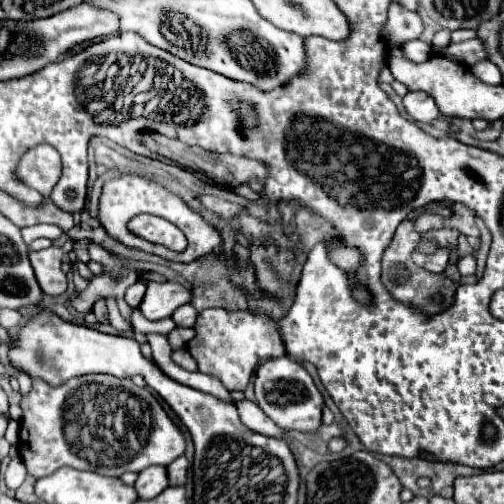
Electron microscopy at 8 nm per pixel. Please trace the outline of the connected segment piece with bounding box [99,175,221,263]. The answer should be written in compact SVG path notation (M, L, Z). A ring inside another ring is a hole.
M125 175L125 177L119 177L119 179L109 179L109 181L103 185L99 202L99 220L103 227L107 227L109 235L113 235L115 239L119 239L123 245L142 250L149 254L161 255L161 257L171 259L171 261L189 263L189 261L193 261L193 259L197 259L197 257L201 257L201 255L207 255L207 253L213 253L213 251L219 253L219 245L221 245L221 237L219 237L219 233L215 231L215 227L212 224L207 223L207 221L205 221L201 215L197 215L195 211L191 211L181 199L178 199L173 193L169 193L167 189L163 189L161 185L157 185L157 183L153 183L153 181L147 181L147 179L143 179L143 177L137 177L137 175ZM137 213L159 215L159 217L165 217L167 221L171 221L173 225L177 225L177 227L185 233L187 241L189 241L187 249L181 251L181 253L175 253L175 251L169 251L169 249L164 246L146 242L139 236L131 233L127 228L127 223L129 223Z

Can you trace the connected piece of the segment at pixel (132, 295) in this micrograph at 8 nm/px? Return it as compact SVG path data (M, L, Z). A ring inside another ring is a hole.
M133 283L133 285L127 289L127 293L125 293L125 301L127 301L131 307L137 307L139 301L141 301L141 297L143 297L143 293L145 293L145 283Z

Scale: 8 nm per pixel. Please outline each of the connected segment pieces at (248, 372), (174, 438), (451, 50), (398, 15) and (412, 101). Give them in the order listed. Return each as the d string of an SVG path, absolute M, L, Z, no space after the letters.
M205 309L199 313L193 329L195 337L189 341L187 351L195 357L201 373L219 377L229 391L243 391L247 387L261 357L285 355L285 347L275 329L275 323L257 311Z
M97 373L69 379L59 387L53 387L41 379L33 379L31 391L21 397L21 411L23 417L19 431L19 455L27 467L27 473L35 479L51 475L63 465L119 477L125 471L137 473L149 465L169 465L185 451L185 439L181 429L169 419L169 415L155 397L145 387L137 387L131 379Z
M473 37L463 43L449 43L449 47L443 49L443 55L451 57L453 61L465 63L465 65L473 65L477 61L487 59L485 45L483 45L483 41L479 41L479 37Z
M396 2L390 5L387 25L383 31L389 45L401 47L411 39L419 39L421 33L423 33L423 21L415 11L409 11Z
M409 91L403 97L403 105L407 109L407 113L421 123L433 123L437 119L441 119L441 111L435 103L435 99L423 91Z

